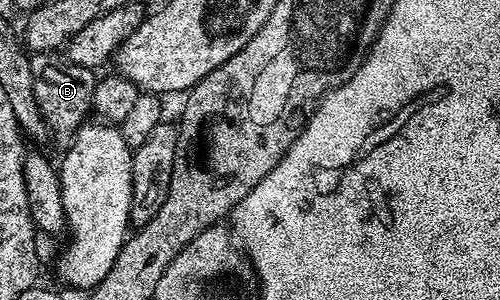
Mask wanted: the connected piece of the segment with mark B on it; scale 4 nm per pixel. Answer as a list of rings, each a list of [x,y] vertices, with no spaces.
[[[57,51],[33,53],[30,65],[36,106],[40,106],[40,114],[44,114],[44,122],[48,126],[53,143],[58,143],[59,149],[65,150],[74,143],[74,137],[91,115],[95,73],[84,66],[76,66]]]

